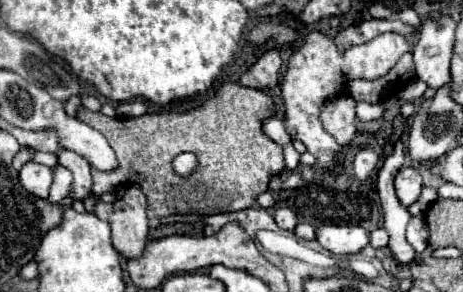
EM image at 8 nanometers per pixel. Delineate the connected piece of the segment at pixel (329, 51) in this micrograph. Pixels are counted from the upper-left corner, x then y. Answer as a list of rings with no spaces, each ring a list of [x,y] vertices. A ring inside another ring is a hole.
[[[309,31],[307,37],[303,39],[303,45],[297,47],[289,61],[287,61],[287,71],[281,81],[281,99],[285,107],[285,117],[283,125],[285,131],[299,139],[307,151],[315,157],[315,171],[321,173],[331,173],[339,175],[343,173],[343,161],[337,157],[343,155],[345,147],[339,145],[325,129],[319,119],[325,103],[337,99],[339,95],[347,95],[347,85],[353,79],[379,79],[391,71],[391,67],[401,59],[401,55],[413,51],[413,43],[409,43],[403,35],[399,33],[383,33],[371,39],[369,43],[357,45],[341,53],[333,39],[323,35],[321,31]]]

